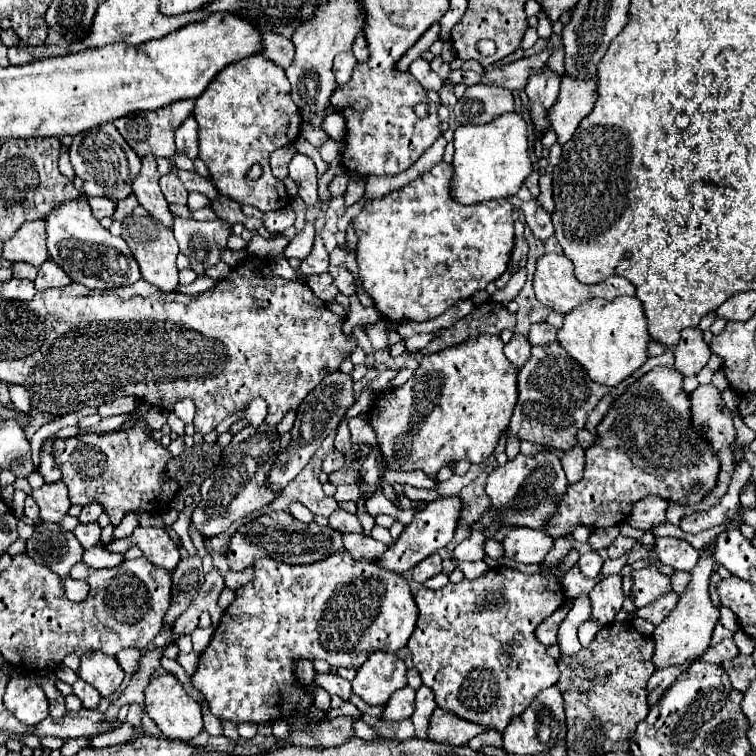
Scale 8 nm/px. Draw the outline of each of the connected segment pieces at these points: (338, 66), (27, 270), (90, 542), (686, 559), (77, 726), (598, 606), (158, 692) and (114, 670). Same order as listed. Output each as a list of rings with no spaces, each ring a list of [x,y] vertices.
[[[342,52],[334,58],[334,74],[336,74],[336,82],[338,84],[346,84],[350,74],[352,74],[352,68],[356,64],[356,58],[352,52]]]
[[[16,262],[12,266],[12,270],[14,270],[16,278],[28,278],[28,280],[36,280],[36,272],[38,272],[38,268],[34,268],[34,266],[26,264],[26,262]]]
[[[90,522],[90,524],[78,524],[74,534],[78,536],[78,540],[82,542],[84,548],[92,548],[100,542],[100,534],[102,534],[102,528],[98,522]]]
[[[672,536],[656,538],[656,552],[662,564],[670,564],[676,570],[692,570],[698,562],[698,552],[688,542]]]
[[[76,710],[76,712],[66,712],[62,718],[52,720],[46,718],[38,722],[32,732],[26,734],[36,734],[38,738],[44,736],[60,736],[60,738],[78,738],[78,736],[98,736],[106,732],[108,726],[104,724],[104,714],[98,710]]]
[[[614,574],[598,582],[590,592],[590,600],[592,600],[592,618],[602,624],[610,624],[614,620],[614,614],[624,604],[622,576]]]
[[[164,674],[164,676],[152,678],[152,682],[146,688],[146,710],[148,710],[150,718],[158,724],[158,728],[162,730],[162,734],[166,738],[170,738],[170,740],[192,740],[204,728],[200,704],[194,702],[184,692],[180,680],[174,674]]]
[[[88,652],[80,660],[78,676],[98,688],[100,694],[106,698],[120,688],[124,680],[124,670],[120,670],[120,664],[114,656],[102,652]]]

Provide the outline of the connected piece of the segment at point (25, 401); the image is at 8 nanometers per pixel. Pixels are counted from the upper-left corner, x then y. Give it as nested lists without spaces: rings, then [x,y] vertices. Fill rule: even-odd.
[[[10,384],[10,398],[12,398],[12,404],[22,410],[22,412],[30,412],[30,394],[26,388],[22,386],[16,386],[16,384]]]

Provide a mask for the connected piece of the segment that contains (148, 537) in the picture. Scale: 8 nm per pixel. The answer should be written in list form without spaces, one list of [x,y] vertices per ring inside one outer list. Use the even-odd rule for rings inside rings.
[[[136,528],[128,538],[112,538],[106,546],[106,550],[124,554],[128,548],[138,546],[144,556],[154,562],[154,566],[162,566],[166,570],[174,570],[174,566],[180,560],[178,548],[174,544],[174,540],[170,538],[170,534],[162,528]]]

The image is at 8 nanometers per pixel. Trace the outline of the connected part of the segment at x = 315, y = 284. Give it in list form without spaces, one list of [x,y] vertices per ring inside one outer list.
[[[328,272],[318,274],[318,276],[310,276],[308,278],[308,286],[312,288],[314,296],[324,300],[324,302],[332,302],[340,294],[338,288],[332,284],[332,276]]]

